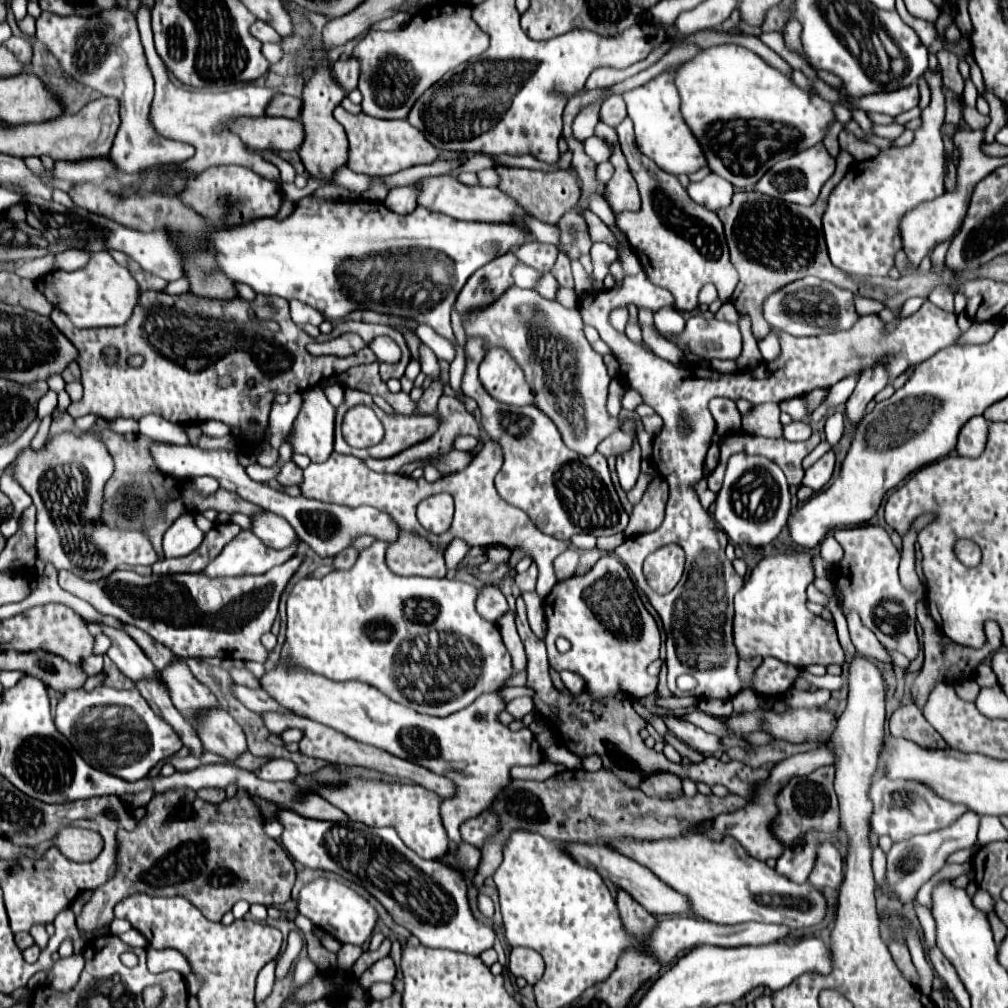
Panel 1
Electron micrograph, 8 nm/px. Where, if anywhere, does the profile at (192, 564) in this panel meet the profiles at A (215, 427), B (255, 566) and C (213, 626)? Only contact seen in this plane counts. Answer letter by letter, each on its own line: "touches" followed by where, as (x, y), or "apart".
A: apart
B: touches (220, 551)
C: touches (176, 572)

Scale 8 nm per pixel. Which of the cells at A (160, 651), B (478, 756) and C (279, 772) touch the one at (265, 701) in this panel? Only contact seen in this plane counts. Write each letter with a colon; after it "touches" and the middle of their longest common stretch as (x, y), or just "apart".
A: apart
B: touches (273, 698)
C: apart

